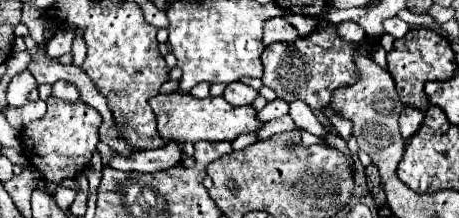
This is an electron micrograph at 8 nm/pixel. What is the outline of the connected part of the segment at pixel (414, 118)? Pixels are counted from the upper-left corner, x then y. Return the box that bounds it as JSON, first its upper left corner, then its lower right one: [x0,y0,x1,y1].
[399,106,423,140]

